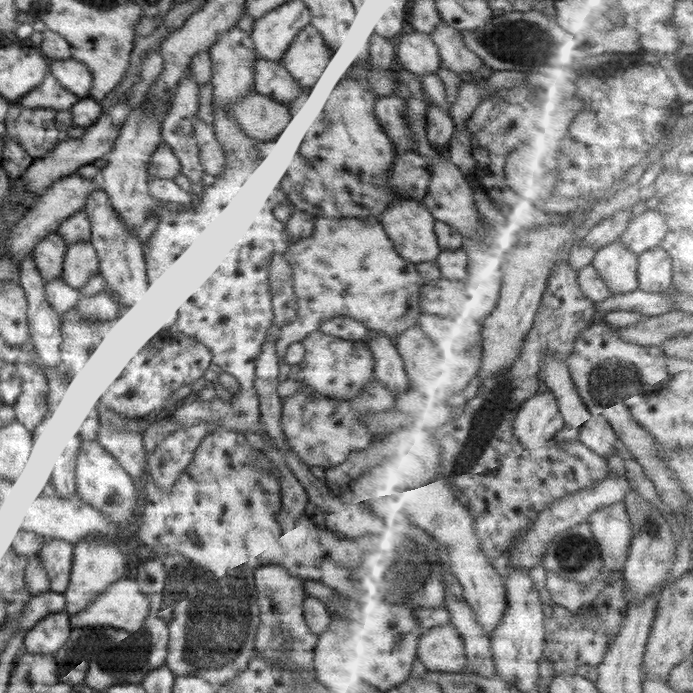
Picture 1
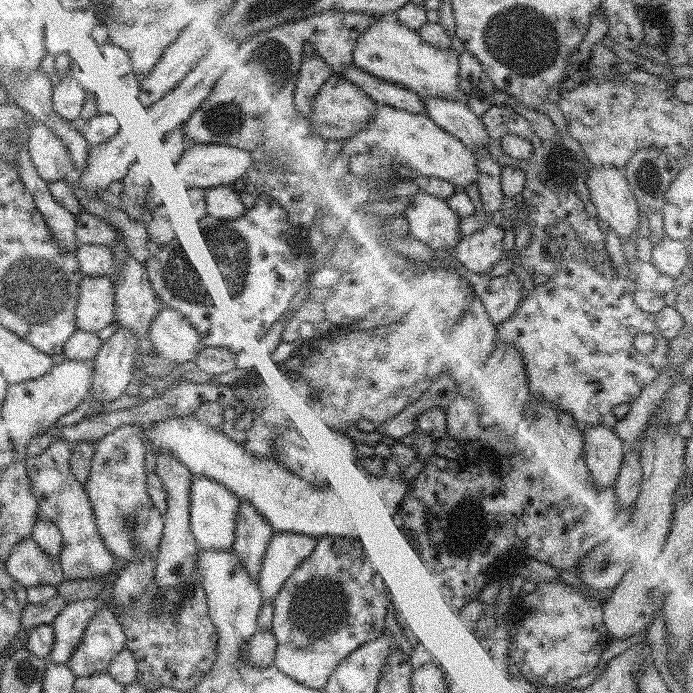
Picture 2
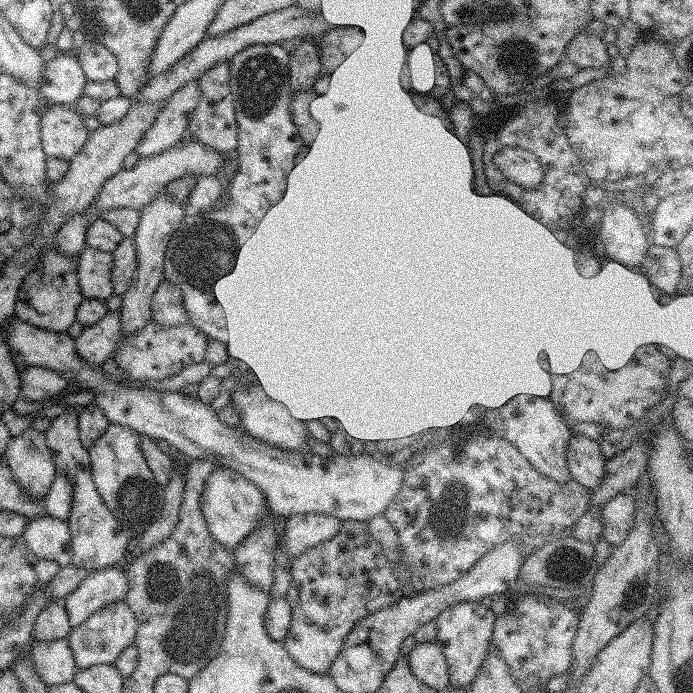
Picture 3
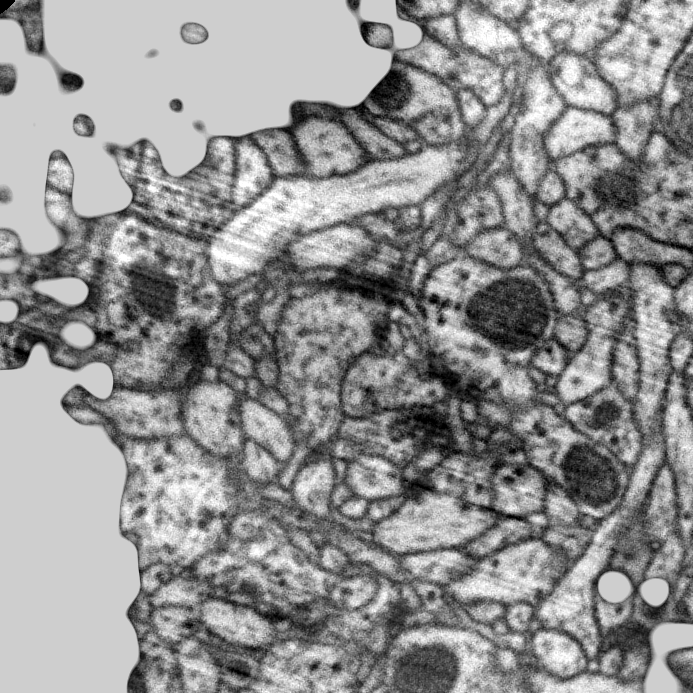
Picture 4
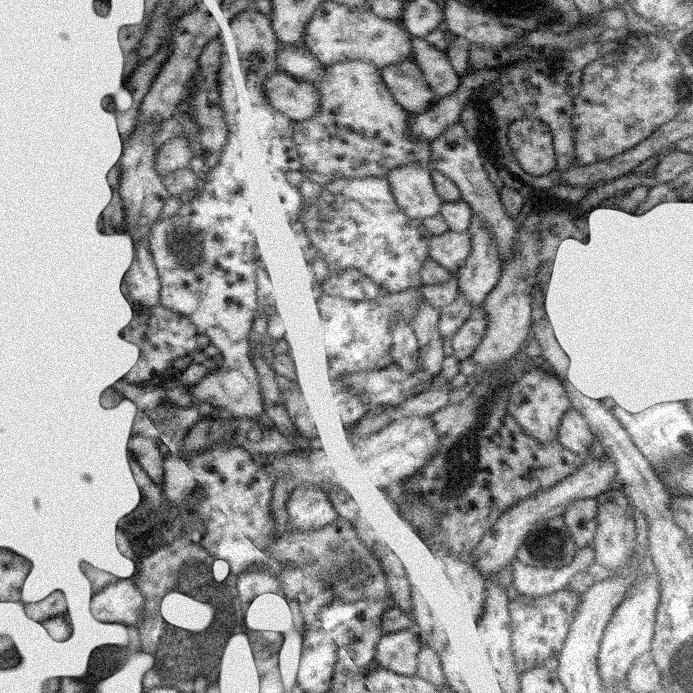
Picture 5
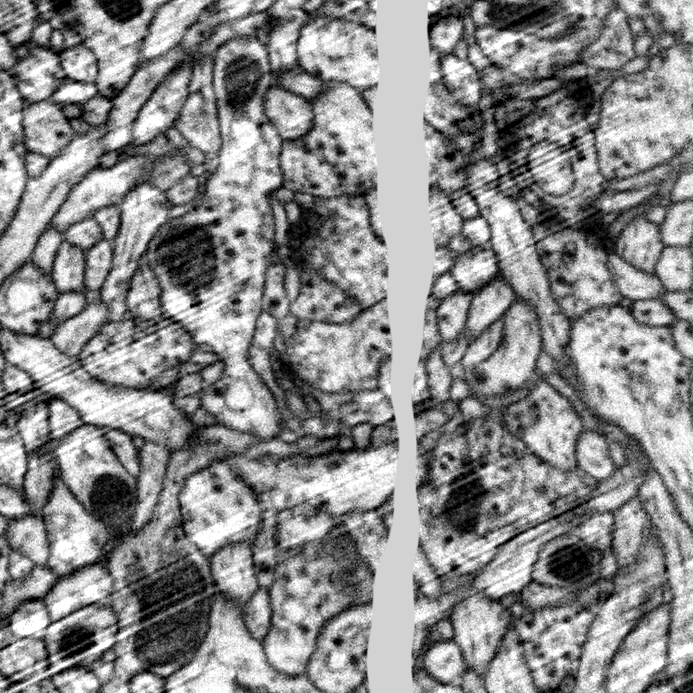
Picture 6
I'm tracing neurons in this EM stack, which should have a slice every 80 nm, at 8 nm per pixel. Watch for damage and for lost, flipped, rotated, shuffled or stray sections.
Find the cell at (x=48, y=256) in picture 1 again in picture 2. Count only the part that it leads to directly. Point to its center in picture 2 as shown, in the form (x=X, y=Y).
(x=94, y=311)

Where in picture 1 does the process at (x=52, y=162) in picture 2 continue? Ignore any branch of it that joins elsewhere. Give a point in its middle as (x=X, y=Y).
(x=34, y=128)

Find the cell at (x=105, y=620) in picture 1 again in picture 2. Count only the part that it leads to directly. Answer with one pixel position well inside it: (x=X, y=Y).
(x=68, y=626)

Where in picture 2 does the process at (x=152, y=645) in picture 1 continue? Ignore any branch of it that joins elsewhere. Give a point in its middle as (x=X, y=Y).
(x=103, y=639)

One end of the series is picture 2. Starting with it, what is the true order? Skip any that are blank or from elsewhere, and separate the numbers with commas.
2, 4, 3, 6, 5, 1

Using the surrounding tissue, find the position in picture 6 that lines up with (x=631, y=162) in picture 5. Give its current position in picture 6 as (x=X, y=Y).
(x=651, y=179)

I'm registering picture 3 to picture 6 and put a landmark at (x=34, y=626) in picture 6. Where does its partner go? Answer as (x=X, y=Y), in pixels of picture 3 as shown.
(x=57, y=626)

